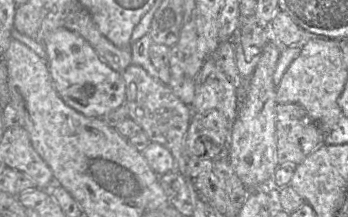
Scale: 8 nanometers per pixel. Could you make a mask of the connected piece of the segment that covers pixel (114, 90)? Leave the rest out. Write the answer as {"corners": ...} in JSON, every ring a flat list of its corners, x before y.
{"corners":[[60,28,48,34,44,50,54,87,62,100,87,117,102,117,124,104,126,86,120,72,105,64,77,33]]}

